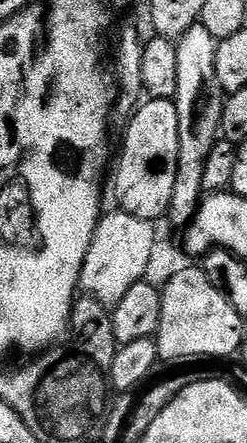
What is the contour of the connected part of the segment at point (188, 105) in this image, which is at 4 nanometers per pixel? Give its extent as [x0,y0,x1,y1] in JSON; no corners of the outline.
[167,23,226,231]

